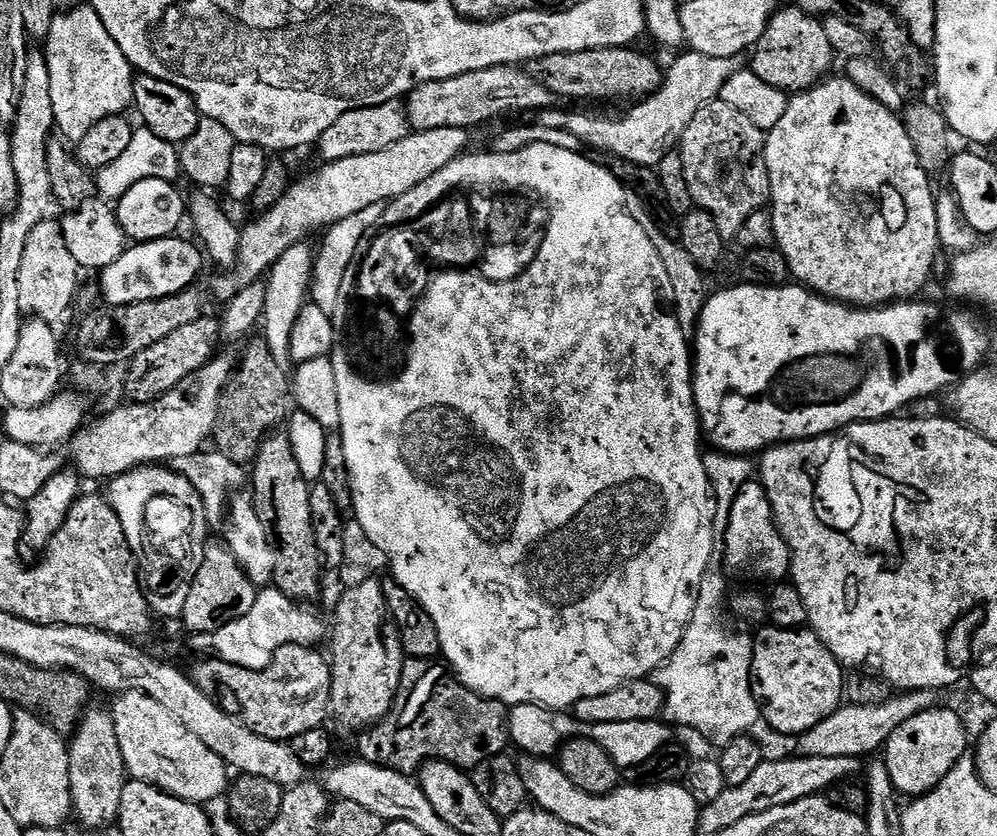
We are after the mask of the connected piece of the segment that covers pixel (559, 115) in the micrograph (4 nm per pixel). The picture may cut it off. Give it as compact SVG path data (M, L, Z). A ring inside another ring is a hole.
M684 50L679 53L681 55L673 62L667 65L664 83L653 96L647 97L629 110L625 116L590 116L586 112L556 112L557 110L544 110L539 113L539 127L549 128L550 130L562 130L574 134L576 138L581 140L583 145L597 148L600 152L609 152L609 157L617 160L625 160L631 164L641 164L647 168L656 168L662 158L666 158L666 154L670 154L679 145L680 140L684 136L686 126L690 126L690 122L694 118L694 114L698 114L698 110L702 110L713 100L717 99L722 90L722 86L726 86L726 82L730 82L730 78L736 72L741 71L741 61L736 58L714 58L710 54L702 54L701 52L693 52Z

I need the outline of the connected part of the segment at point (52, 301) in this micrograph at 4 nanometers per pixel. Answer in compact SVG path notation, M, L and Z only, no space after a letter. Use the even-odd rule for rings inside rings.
M45 218L38 226L34 226L34 234L30 234L26 242L22 270L18 270L18 290L21 305L35 319L57 322L72 308L82 270L78 262L74 262L74 254L70 254L70 249L66 247L61 221L52 219Z

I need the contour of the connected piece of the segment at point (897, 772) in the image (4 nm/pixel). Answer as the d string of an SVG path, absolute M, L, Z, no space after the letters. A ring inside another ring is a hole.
M937 706L922 714L914 714L914 718L902 722L902 726L898 726L898 730L894 730L894 734L890 734L888 743L884 745L882 759L890 770L890 778L894 782L897 793L901 797L915 798L934 791L942 782L942 778L946 778L946 774L950 774L950 770L954 770L954 766L958 766L958 762L965 759L967 752L964 751L967 748L968 732L964 729L963 718L958 713L951 712L948 708Z

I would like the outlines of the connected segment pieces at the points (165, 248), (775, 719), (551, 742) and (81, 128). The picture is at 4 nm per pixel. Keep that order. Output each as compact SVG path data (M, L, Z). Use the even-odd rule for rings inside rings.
M177 234L133 243L125 247L123 254L100 273L100 292L108 299L109 305L133 304L134 302L150 302L158 298L166 298L178 294L182 290L193 287L196 278L206 265L206 256L199 243L191 244Z
M764 626L759 629L760 632L756 636L756 641L750 644L752 649L752 693L756 699L756 705L760 708L760 715L763 723L768 723L776 732L785 732L793 738L799 737L801 734L808 732L814 726L818 726L818 722L822 722L826 718L830 718L830 714L834 714L836 709L841 707L842 701L846 696L846 672L837 660L830 654L830 650L819 640L815 632L811 630L797 630L795 628L778 628L775 626Z
M514 704L508 713L508 735L511 743L521 748L521 753L541 758L552 758L559 753L565 740L571 740L583 732L589 740L598 742L602 750L614 758L620 769L633 768L658 754L658 750L668 747L673 739L673 729L659 719L642 722L606 722L605 724L582 725L575 715L564 710L544 708L540 704ZM672 736L672 737L671 737Z
M87 2L78 8L57 11L42 51L50 70L50 102L54 102L56 128L65 141L78 142L86 138L90 126L98 126L102 118L127 113L133 107L136 76L132 63L118 50L118 42L110 38L110 30L102 26L102 18L98 18Z

